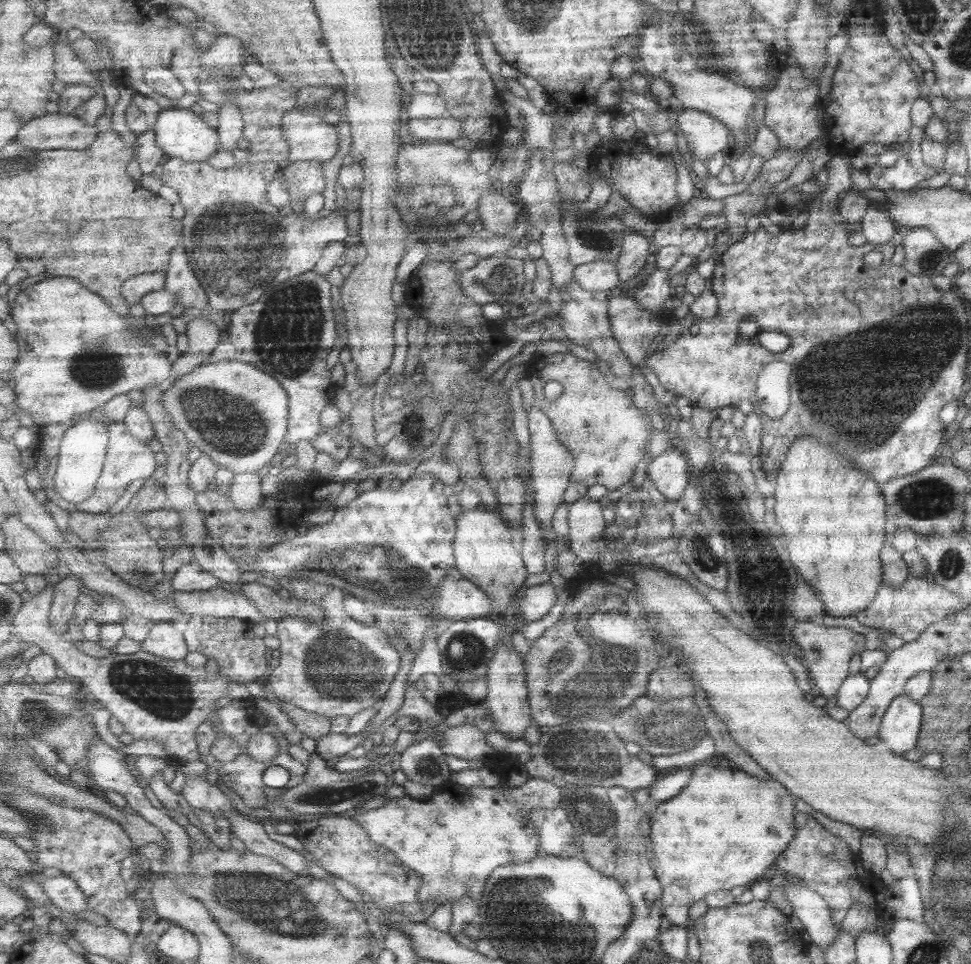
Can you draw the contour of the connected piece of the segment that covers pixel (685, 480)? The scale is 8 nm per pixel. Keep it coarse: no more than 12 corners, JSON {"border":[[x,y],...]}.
{"border":[[673,444],[647,466],[649,480],[669,502],[691,482],[687,458]]}

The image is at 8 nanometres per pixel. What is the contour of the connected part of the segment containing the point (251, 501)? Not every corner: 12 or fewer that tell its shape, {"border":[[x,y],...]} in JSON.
{"border":[[255,472],[233,476],[229,496],[237,510],[255,510],[265,496]]}

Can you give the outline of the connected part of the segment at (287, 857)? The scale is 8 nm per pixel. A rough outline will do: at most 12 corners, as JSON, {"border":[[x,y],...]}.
{"border":[[233,812],[231,834],[247,852],[313,878],[305,856],[269,838],[263,824]]}

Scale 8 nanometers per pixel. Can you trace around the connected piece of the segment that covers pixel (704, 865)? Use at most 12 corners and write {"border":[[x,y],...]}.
{"border":[[729,764],[647,822],[669,924],[749,888],[793,842],[795,804]]}

